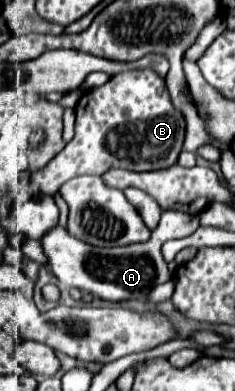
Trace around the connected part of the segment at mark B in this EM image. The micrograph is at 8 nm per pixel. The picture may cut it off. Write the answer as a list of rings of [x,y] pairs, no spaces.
[[[131,70],[113,76],[101,88],[85,92],[75,106],[77,122],[73,140],[39,172],[31,176],[31,188],[39,194],[55,194],[59,186],[81,174],[97,174],[111,168],[135,172],[161,170],[177,162],[183,148],[185,122],[169,100],[165,80],[153,70]]]

